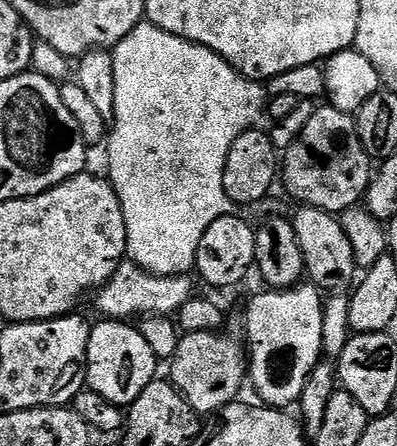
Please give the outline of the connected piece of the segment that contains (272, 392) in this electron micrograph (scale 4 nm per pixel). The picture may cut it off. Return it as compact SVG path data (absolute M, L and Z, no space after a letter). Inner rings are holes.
M298 285L295 287L287 287L284 289L265 289L262 290L262 295L257 295L249 303L249 308L245 311L245 335L249 338L249 347L247 343L247 379L253 387L257 390L257 395L262 404L278 409L288 408L288 403L296 404L303 393L303 385L307 385L307 377L311 377L311 369L315 369L315 365L321 362L323 358L323 295L318 288L312 285Z

